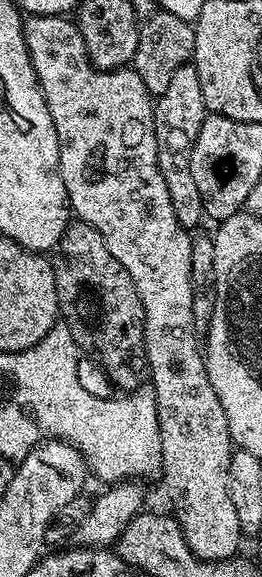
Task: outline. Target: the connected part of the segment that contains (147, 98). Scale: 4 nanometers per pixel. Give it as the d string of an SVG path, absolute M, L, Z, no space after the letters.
M29 16L24 22L24 39L29 61L46 99L46 107L50 107L50 119L54 119L60 174L68 192L71 212L102 235L110 255L126 267L130 279L134 279L138 299L142 299L144 356L150 370L150 381L152 377L150 388L156 396L162 447L160 473L164 477L168 501L172 504L171 512L182 527L182 535L190 551L194 551L199 561L226 561L237 556L236 548L242 540L238 515L234 512L234 502L230 500L230 459L234 446L226 423L226 411L222 411L222 403L218 403L218 395L214 395L214 387L210 387L202 345L194 331L191 310L192 237L174 215L170 191L166 191L166 179L162 179L162 171L158 167L153 94L149 93L146 83L142 83L135 68L95 69L86 55L80 26L71 16Z

